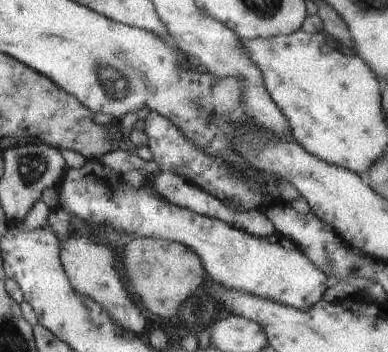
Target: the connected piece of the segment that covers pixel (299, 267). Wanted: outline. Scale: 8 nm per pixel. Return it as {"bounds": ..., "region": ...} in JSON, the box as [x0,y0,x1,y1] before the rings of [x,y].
{"bounds":[55,160,328,310],"region":[[[86,160],[79,169],[69,168],[55,189],[59,195],[60,208],[94,229],[106,222],[110,223],[114,229],[130,233],[135,237],[153,237],[186,244],[200,258],[204,269],[213,281],[229,290],[249,293],[297,310],[309,310],[322,300],[322,295],[328,288],[326,286],[327,275],[318,269],[314,262],[308,259],[292,240],[289,240],[289,237],[281,236],[278,232],[274,232],[268,237],[254,237],[222,220],[196,213],[190,208],[174,205],[157,194],[148,183],[136,191],[128,191],[122,176],[99,160]]]}

